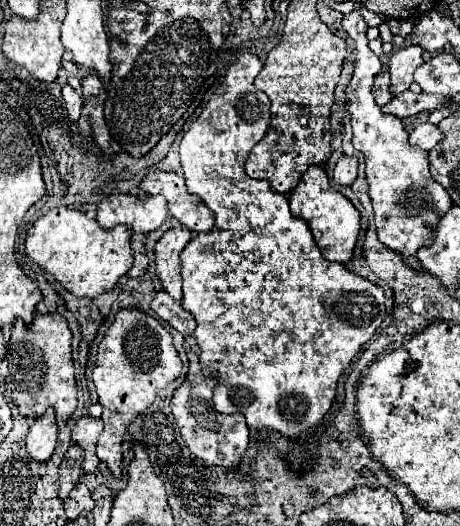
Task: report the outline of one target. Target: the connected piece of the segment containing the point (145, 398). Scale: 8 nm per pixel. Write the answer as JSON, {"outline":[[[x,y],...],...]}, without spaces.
{"outline":[[[120,309],[116,313],[114,323],[106,331],[102,343],[98,345],[96,369],[92,373],[92,381],[96,385],[100,405],[104,407],[102,421],[104,431],[98,437],[98,459],[106,463],[114,477],[122,475],[122,441],[132,419],[146,411],[158,391],[162,391],[168,383],[180,377],[182,361],[172,345],[170,333],[152,317],[140,309]]]}

